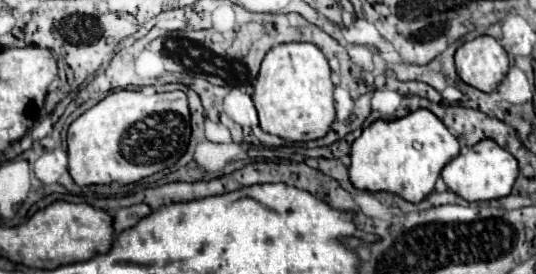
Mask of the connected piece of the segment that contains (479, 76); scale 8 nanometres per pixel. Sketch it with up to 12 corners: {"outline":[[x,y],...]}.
{"outline":[[489,35],[455,53],[457,75],[491,93],[509,69],[509,57]]}

